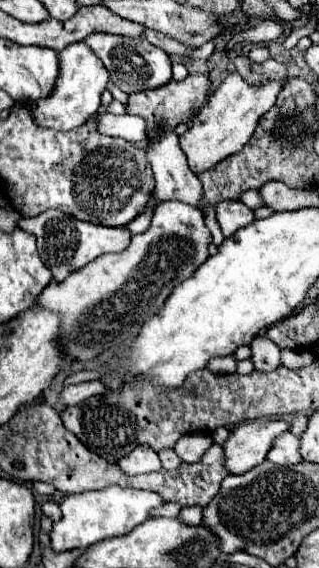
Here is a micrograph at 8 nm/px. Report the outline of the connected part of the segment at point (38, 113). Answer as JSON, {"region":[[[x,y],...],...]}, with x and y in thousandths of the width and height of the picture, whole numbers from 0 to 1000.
{"region":[[[266,74],[216,77],[216,85],[185,92],[185,134],[179,148],[166,151],[166,162],[141,169],[141,176],[110,176],[91,183],[110,218],[129,225],[166,225],[166,229],[223,229],[254,222],[266,211],[292,208],[310,190],[310,169],[329,158],[342,144],[342,130],[317,106],[279,92],[279,81]]]}

